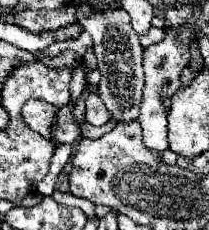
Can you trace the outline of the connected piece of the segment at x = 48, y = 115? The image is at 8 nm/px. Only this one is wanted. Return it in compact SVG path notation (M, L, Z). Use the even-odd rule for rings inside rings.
M32 99L24 105L22 115L24 115L24 121L34 131L38 131L46 139L50 139L50 125L54 125L54 117L58 115L56 111L58 111L58 107L54 107L50 103L44 103L44 101L38 101L38 99ZM36 111L42 111L42 115L38 115Z

